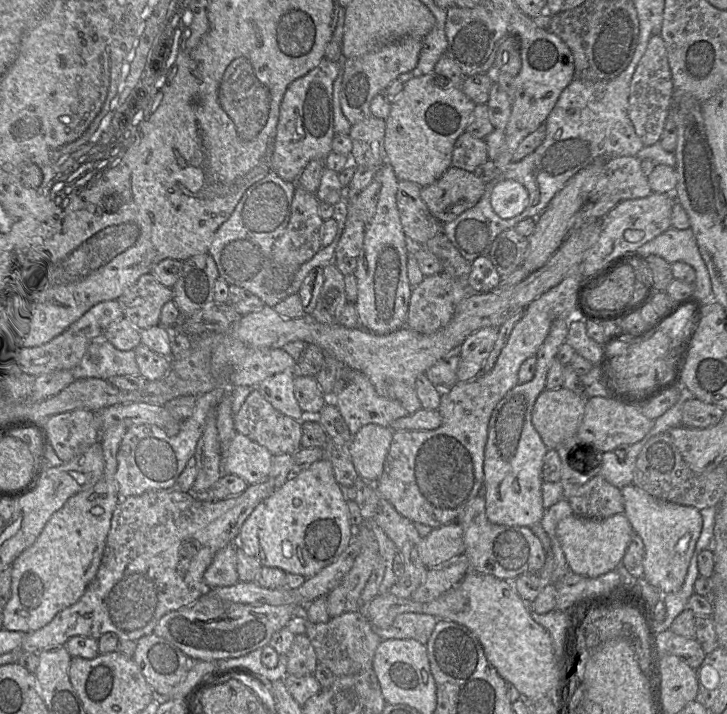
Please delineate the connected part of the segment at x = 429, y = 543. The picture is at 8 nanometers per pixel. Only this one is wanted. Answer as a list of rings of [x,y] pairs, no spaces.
[[[458,521],[433,528],[421,543],[421,558],[427,568],[452,560],[464,551],[463,528]]]

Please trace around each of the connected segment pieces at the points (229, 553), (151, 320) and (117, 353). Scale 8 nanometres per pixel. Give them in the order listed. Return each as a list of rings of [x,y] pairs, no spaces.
[[[230,544],[215,554],[204,573],[204,581],[208,588],[232,586],[239,582],[237,547],[238,544]]]
[[[152,273],[142,275],[117,299],[123,316],[140,330],[159,324],[163,305],[173,299],[172,288],[161,284]]]
[[[103,338],[90,341],[85,354],[71,372],[76,380],[108,380],[116,375],[140,374],[134,349],[119,350]]]

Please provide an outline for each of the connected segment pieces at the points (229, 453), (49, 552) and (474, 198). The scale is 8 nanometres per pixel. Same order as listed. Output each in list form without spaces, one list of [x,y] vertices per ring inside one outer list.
[[[237,432],[227,445],[221,447],[221,468],[223,473],[237,475],[248,485],[256,484],[268,478],[273,457],[266,447]]]
[[[117,424],[101,430],[99,442],[104,455],[104,473],[101,479],[92,488],[70,497],[51,516],[34,544],[26,548],[12,563],[11,597],[1,610],[3,629],[25,634],[39,630],[61,610],[75,604],[95,578],[104,553],[113,511],[120,501],[118,483],[115,478],[117,453],[127,428],[124,424]]]
[[[450,166],[420,194],[430,213],[444,224],[475,206],[484,191],[485,183],[473,172]]]

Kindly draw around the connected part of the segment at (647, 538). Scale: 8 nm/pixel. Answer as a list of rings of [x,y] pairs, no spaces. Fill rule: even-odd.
[[[633,483],[624,486],[621,492],[624,514],[644,544],[643,579],[663,595],[678,591],[684,583],[702,530],[700,510],[658,500]]]

